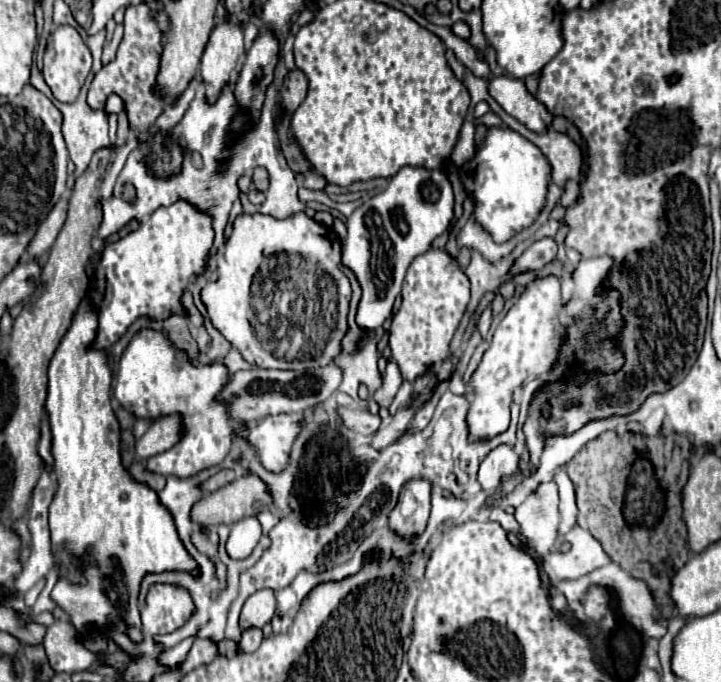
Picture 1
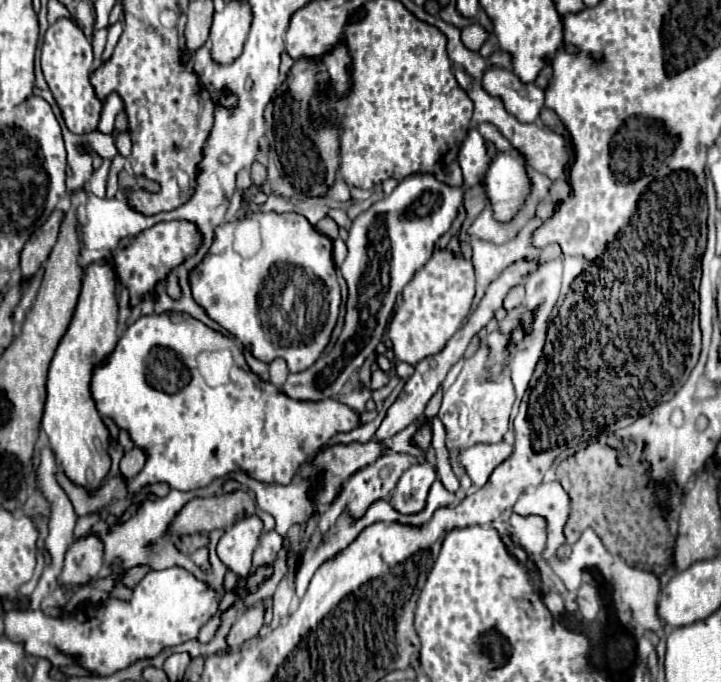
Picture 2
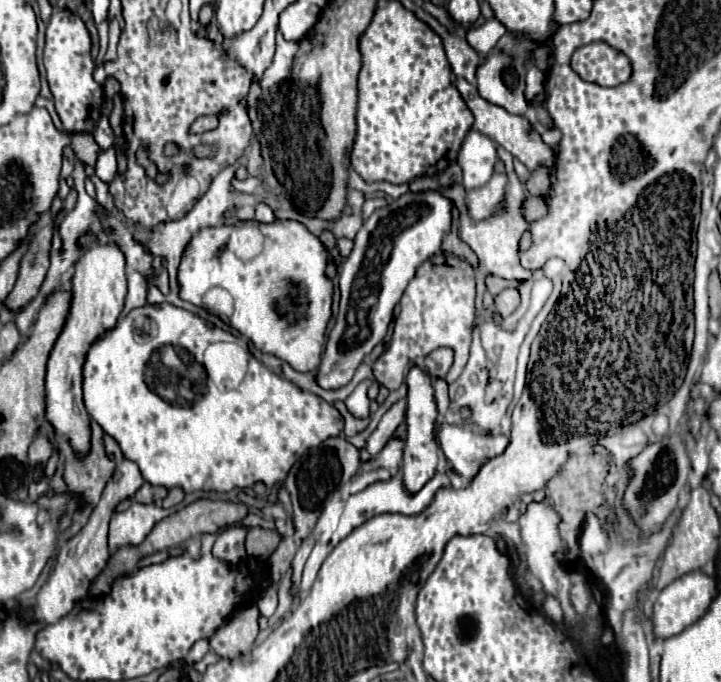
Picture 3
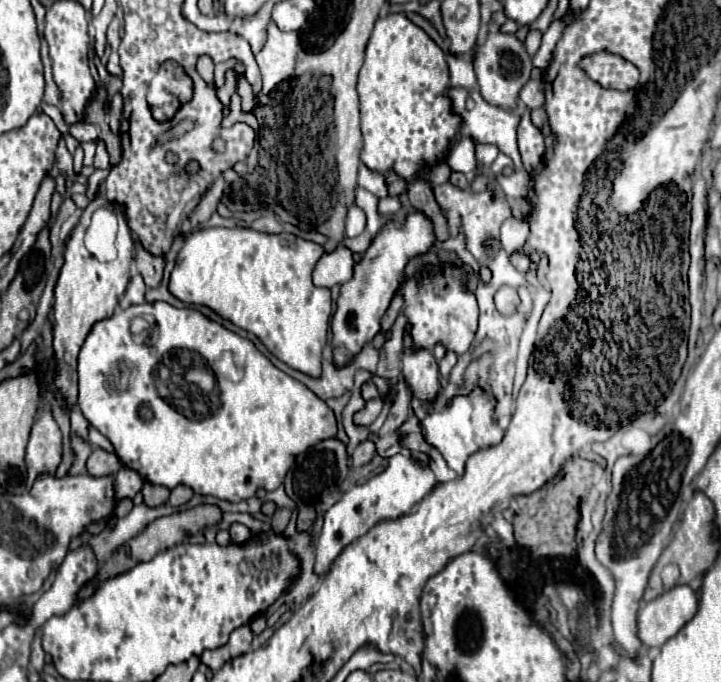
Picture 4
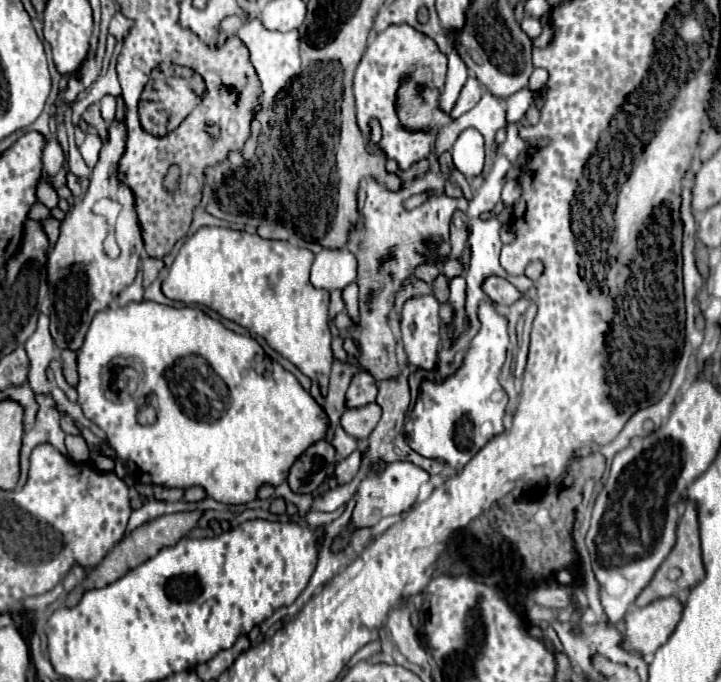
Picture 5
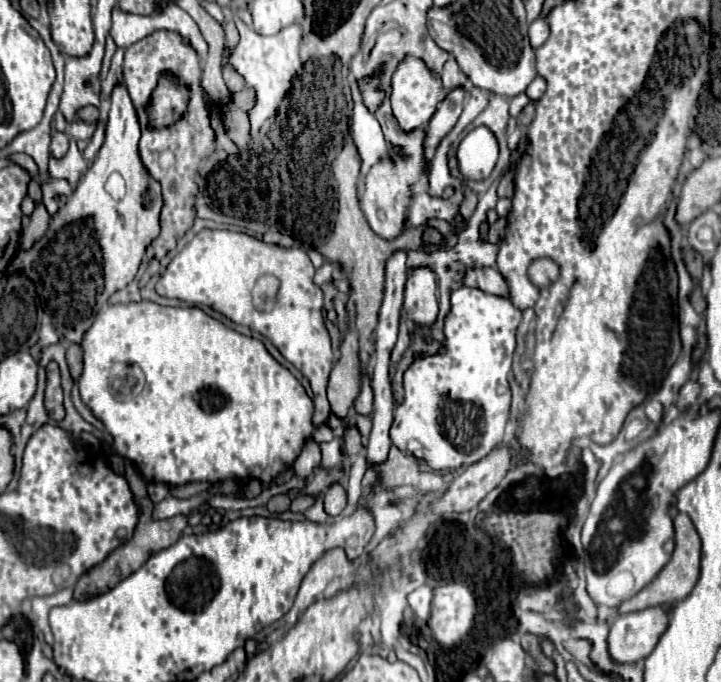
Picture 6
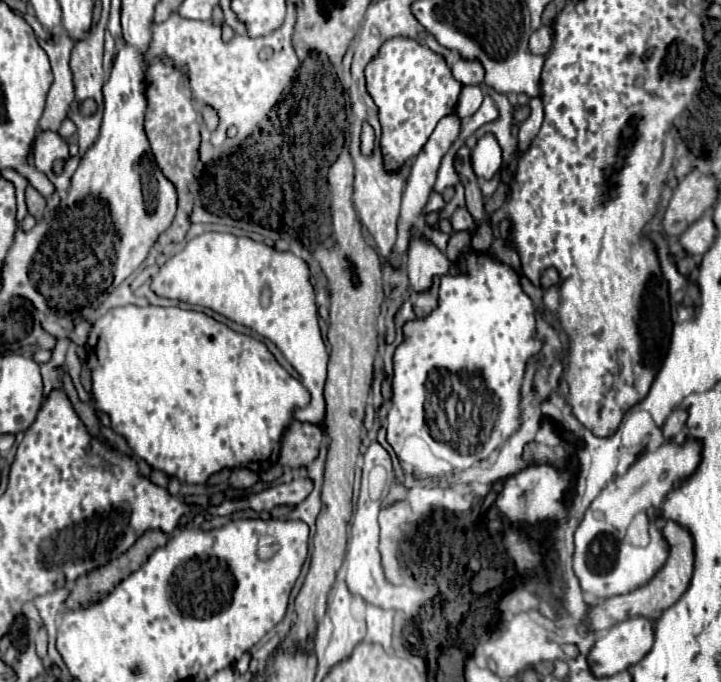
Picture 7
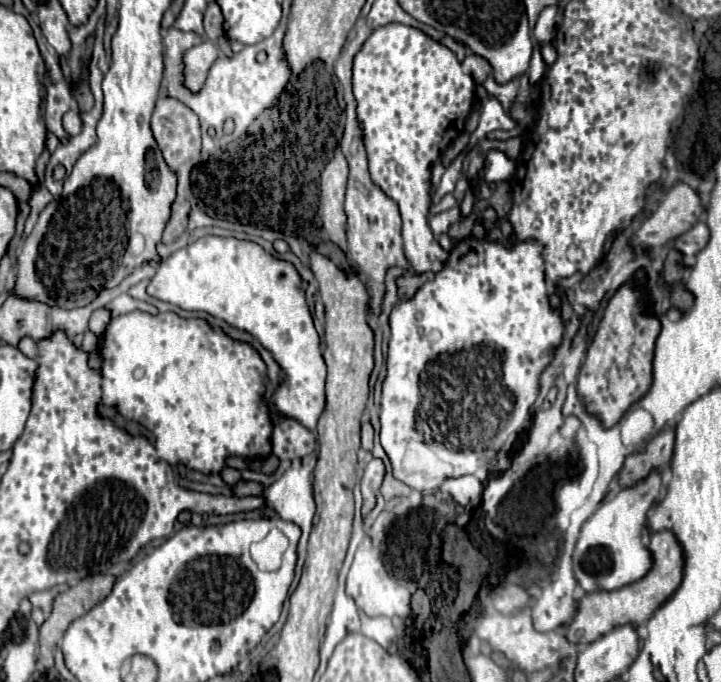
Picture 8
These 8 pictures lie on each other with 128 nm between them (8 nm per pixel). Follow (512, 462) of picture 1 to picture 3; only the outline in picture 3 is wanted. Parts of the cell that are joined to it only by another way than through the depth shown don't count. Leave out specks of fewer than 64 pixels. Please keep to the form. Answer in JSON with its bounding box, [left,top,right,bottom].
[436,424,508,486]

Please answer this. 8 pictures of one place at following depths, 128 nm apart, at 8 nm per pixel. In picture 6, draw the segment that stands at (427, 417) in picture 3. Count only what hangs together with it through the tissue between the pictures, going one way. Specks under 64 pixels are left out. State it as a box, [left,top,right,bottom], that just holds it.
[404,268,438,336]

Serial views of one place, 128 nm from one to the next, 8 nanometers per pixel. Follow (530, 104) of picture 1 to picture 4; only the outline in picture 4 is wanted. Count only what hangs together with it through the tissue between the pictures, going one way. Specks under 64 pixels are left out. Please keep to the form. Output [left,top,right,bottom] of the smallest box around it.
[474,30,532,110]

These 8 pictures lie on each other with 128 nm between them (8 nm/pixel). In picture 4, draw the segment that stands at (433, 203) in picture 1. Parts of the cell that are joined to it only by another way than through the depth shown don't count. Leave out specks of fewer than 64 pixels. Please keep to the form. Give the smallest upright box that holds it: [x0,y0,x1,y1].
[332,142,498,370]

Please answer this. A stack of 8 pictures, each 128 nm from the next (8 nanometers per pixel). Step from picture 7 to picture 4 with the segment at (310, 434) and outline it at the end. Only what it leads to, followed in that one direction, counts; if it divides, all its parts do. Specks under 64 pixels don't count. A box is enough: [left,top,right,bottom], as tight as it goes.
[286,438,350,532]

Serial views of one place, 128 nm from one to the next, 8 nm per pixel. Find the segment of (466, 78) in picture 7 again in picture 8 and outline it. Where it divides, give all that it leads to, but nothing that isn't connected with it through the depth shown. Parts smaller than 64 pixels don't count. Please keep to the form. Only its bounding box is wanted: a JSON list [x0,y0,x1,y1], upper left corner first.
[462,54,492,84]

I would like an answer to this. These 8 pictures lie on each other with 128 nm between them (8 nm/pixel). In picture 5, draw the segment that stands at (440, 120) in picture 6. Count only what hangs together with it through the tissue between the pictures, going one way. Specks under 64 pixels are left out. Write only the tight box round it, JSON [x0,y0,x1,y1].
[440,46,468,112]

